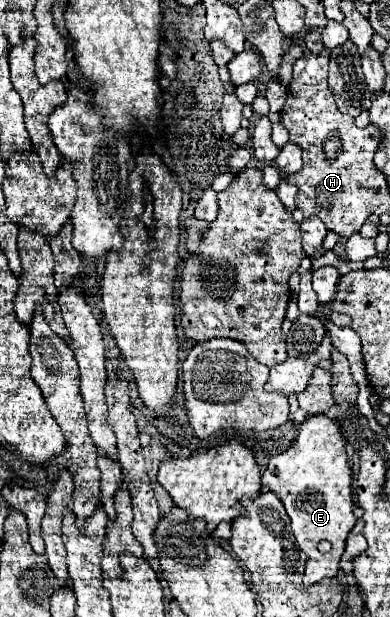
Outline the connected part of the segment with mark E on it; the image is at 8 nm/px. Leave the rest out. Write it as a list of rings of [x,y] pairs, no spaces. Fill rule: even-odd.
[[[324,413],[306,417],[306,421],[298,425],[298,437],[294,445],[270,459],[262,475],[262,489],[272,491],[284,503],[292,521],[292,533],[300,549],[308,555],[304,585],[314,585],[322,579],[336,577],[338,563],[346,547],[346,537],[356,523],[352,513],[352,469],[348,467],[346,441],[336,421]],[[322,539],[332,543],[330,553],[318,551],[318,543]]]

